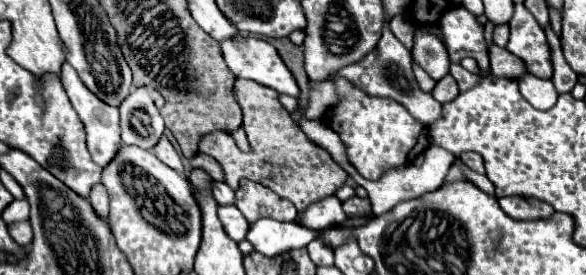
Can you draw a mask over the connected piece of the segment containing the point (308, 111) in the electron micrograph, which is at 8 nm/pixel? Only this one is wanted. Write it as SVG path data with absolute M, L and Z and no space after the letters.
M329 80L323 81L315 88L309 83L309 104L303 110L303 116L307 120L319 120L319 114L323 114L323 110L327 110L329 106L333 106L333 102L337 102L335 85L332 83Z

